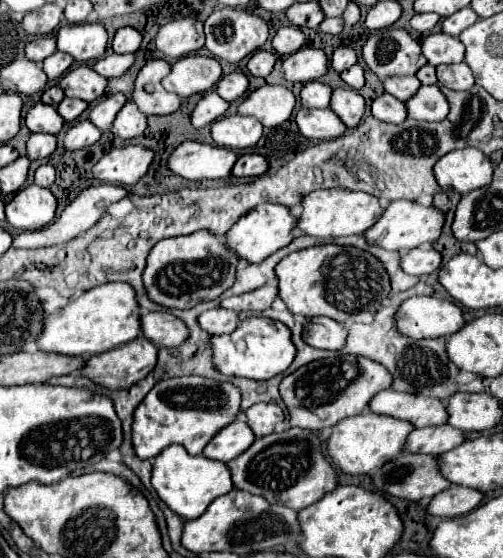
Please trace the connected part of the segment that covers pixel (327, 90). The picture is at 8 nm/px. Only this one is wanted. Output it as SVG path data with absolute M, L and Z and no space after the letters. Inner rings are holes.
M318 80L304 84L300 92L304 108L326 108L330 104L330 96L332 96L332 88Z

